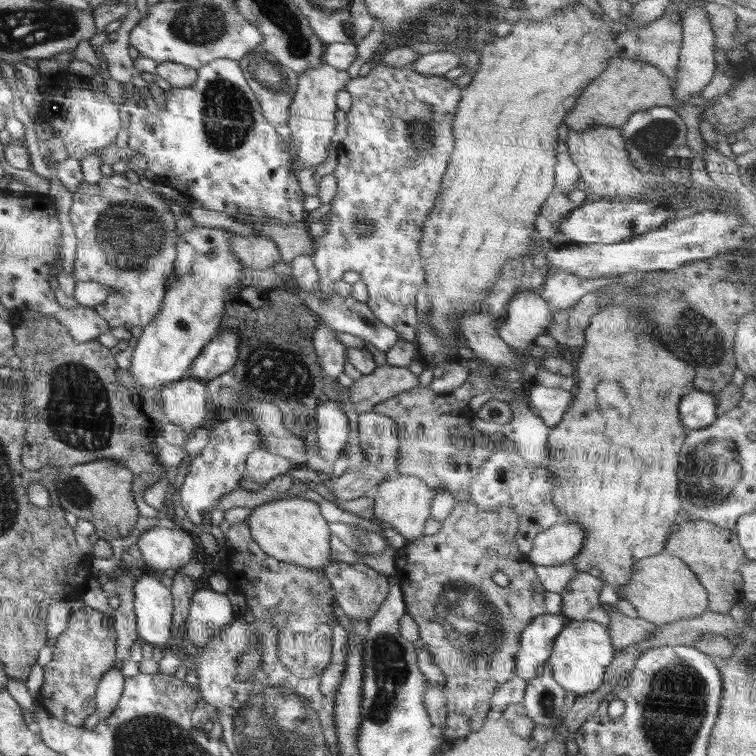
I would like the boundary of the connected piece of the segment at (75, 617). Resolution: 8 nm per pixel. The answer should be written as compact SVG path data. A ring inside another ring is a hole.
M91 607L70 614L68 627L54 638L53 657L44 666L44 681L37 702L54 718L72 726L84 725L84 720L96 710L96 689L104 672L116 662L117 633L112 618Z

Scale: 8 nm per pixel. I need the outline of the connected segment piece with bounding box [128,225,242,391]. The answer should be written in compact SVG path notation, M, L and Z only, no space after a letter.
M197 225L189 231L179 234L178 240L176 240L176 258L173 264L174 282L168 286L168 290L165 292L165 298L162 302L162 310L154 316L154 320L152 320L152 322L148 322L148 324L142 328L142 334L138 338L136 347L132 352L132 365L128 367L128 372L130 372L132 378L134 378L134 382L136 382L137 386L142 386L143 391L150 390L150 388L162 388L164 386L168 386L168 384L172 384L172 382L176 382L187 377L194 359L196 359L196 357L200 354L204 345L208 344L208 342L210 342L219 332L220 321L224 318L224 305L227 304L225 291L227 288L233 288L234 285L240 281L240 267L242 267L241 261L238 260L238 256L232 252L232 248L230 248L230 244L228 244L230 235L232 235L232 232L228 232L228 230L224 228L210 228Z

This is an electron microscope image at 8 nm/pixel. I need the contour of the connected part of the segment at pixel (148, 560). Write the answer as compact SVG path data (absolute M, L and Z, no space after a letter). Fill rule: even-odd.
M178 524L171 530L168 528L150 527L150 530L146 530L139 537L136 546L138 546L140 556L144 560L144 563L140 562L140 565L145 571L162 570L171 573L190 562L196 561L196 542L194 542L192 534L182 530Z

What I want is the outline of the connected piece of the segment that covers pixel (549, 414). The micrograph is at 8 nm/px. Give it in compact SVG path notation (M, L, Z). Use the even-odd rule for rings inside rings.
M530 384L527 399L532 410L538 414L548 427L556 426L572 402L572 393L561 387L546 387Z

